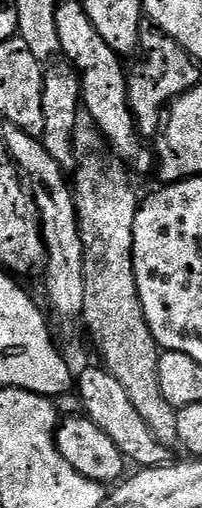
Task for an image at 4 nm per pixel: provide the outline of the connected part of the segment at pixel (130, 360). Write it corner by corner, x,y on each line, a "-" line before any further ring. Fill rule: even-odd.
84,108
79,109
76,116
72,144
72,189
83,240
84,308
81,321
102,357
100,362
106,373
120,380
124,392
128,392
128,400
132,400
132,408
140,412
140,420
148,424
156,440
170,448
178,442
178,411
164,400
164,392
160,392
160,347
152,336
152,328
148,328
148,320
144,320
140,292
136,292
132,228
136,224
140,194
130,183
131,171
127,163
110,149
110,141

